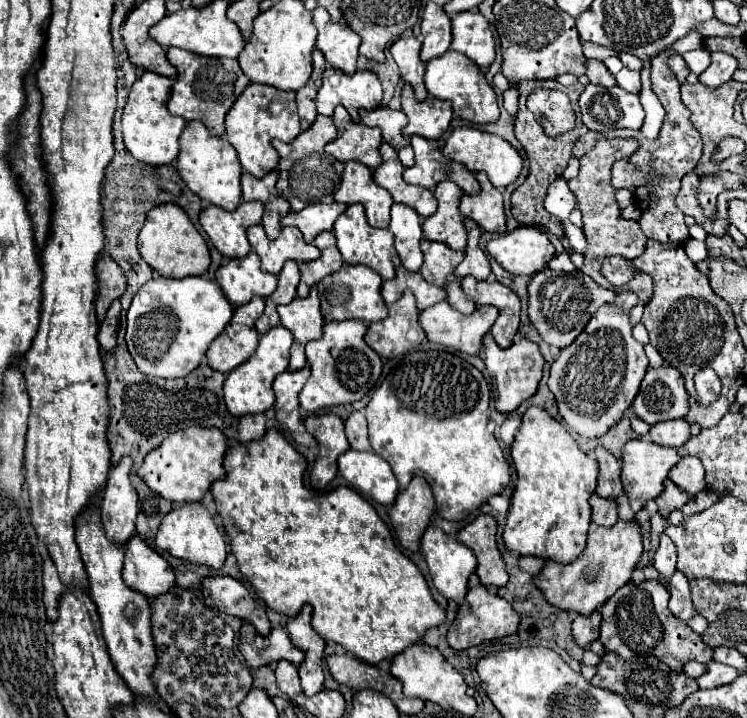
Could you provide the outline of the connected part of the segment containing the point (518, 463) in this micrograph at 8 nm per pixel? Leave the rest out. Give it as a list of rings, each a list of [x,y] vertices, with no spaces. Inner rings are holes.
[[[530,406],[524,412],[522,426],[512,442],[512,460],[518,472],[518,482],[512,494],[508,520],[502,532],[506,548],[520,556],[538,556],[544,560],[556,560],[560,564],[576,560],[586,546],[586,534],[592,522],[592,510],[588,500],[596,490],[596,480],[598,480],[596,460],[588,458],[578,448],[576,440],[568,434],[568,430],[540,406]]]

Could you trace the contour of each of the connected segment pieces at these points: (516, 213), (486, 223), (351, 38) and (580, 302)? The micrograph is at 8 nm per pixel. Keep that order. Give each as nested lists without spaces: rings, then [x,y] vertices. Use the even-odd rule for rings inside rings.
[[[522,80],[522,82],[516,84],[516,88],[518,88],[518,92],[520,92],[520,110],[518,110],[518,116],[516,116],[516,120],[514,120],[514,126],[516,126],[514,132],[516,132],[518,142],[522,144],[522,148],[524,148],[526,154],[528,154],[530,172],[528,172],[528,178],[524,180],[524,184],[518,186],[518,188],[512,192],[512,216],[514,216],[520,224],[524,224],[524,226],[546,228],[546,230],[552,232],[556,238],[564,238],[564,234],[562,234],[562,224],[560,224],[560,220],[558,220],[556,216],[552,216],[552,214],[546,212],[546,208],[544,208],[544,198],[546,198],[548,186],[550,186],[558,176],[562,176],[562,170],[566,168],[566,162],[568,162],[570,150],[572,150],[572,140],[576,140],[578,136],[582,136],[584,132],[588,132],[588,128],[582,124],[582,114],[577,104],[578,102],[571,102],[572,108],[577,116],[576,126],[574,126],[570,132],[560,134],[560,136],[556,136],[556,138],[546,136],[534,114],[526,108],[526,98],[538,87],[564,90],[564,92],[570,96],[570,100],[578,100],[580,94],[582,94],[582,90],[584,90],[584,84],[580,84],[580,82],[576,82],[574,86],[561,86],[554,80]]]
[[[478,172],[476,180],[480,182],[482,192],[478,196],[464,194],[460,200],[460,212],[478,222],[478,226],[488,232],[506,234],[506,214],[502,206],[502,194],[492,186],[486,174]]]
[[[316,8],[312,12],[312,22],[318,30],[316,48],[326,56],[326,60],[334,68],[346,74],[354,74],[360,36],[354,30],[350,30],[350,26],[342,22],[332,22],[326,10],[322,8]]]
[[[544,268],[542,272],[532,276],[528,294],[530,294],[530,300],[528,300],[530,322],[534,324],[542,340],[556,348],[570,346],[578,338],[578,334],[586,328],[592,314],[604,302],[614,302],[618,296],[614,290],[606,290],[598,286],[590,276],[582,274],[580,270],[566,274],[566,272],[554,272],[550,268]]]

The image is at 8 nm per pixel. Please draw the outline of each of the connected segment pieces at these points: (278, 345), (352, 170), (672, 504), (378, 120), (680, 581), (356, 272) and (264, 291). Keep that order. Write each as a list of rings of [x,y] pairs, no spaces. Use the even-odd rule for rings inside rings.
[[[276,326],[274,330],[266,332],[260,338],[260,344],[254,352],[254,356],[250,360],[246,360],[244,364],[240,364],[238,368],[234,368],[226,380],[224,380],[224,402],[228,406],[228,412],[236,418],[246,416],[246,414],[258,414],[258,412],[266,412],[272,404],[274,404],[274,390],[272,390],[272,382],[278,374],[282,374],[288,366],[288,352],[292,346],[292,334],[290,330],[286,330],[284,326]]]
[[[346,162],[342,184],[334,194],[334,200],[342,204],[362,204],[366,218],[374,228],[390,226],[390,206],[394,204],[392,196],[386,188],[374,182],[372,170],[358,162]]]
[[[666,480],[664,486],[666,486],[666,488],[664,488],[664,492],[656,498],[656,504],[658,504],[658,512],[660,512],[664,518],[668,518],[672,510],[682,508],[692,496],[686,494],[684,490],[680,490],[678,486],[674,486],[674,482],[670,482],[670,480]]]
[[[386,106],[376,108],[376,110],[360,110],[360,120],[364,126],[376,126],[382,130],[384,142],[388,142],[398,152],[404,168],[414,166],[412,146],[402,136],[402,128],[408,122],[408,118],[402,114],[402,110],[392,110]]]
[[[674,574],[668,582],[670,586],[670,612],[682,620],[682,622],[688,622],[696,610],[694,610],[694,604],[692,604],[692,598],[690,598],[690,584],[688,584],[688,578],[684,574]]]
[[[344,264],[338,270],[338,274],[330,274],[324,280],[320,280],[320,284],[318,284],[318,294],[320,294],[320,302],[322,302],[324,320],[328,322],[328,320],[358,318],[366,324],[376,322],[376,320],[384,320],[388,316],[388,306],[386,306],[384,298],[380,296],[380,286],[382,286],[380,274],[372,272],[368,266]]]
[[[250,252],[246,258],[234,258],[220,266],[216,272],[216,282],[232,306],[242,306],[254,296],[266,298],[272,294],[278,286],[278,276],[262,272],[258,254]]]

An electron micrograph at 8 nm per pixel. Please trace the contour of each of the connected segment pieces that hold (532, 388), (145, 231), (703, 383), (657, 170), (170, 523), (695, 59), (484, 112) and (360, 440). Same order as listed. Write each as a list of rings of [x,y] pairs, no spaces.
[[[488,332],[484,336],[482,358],[484,358],[486,368],[490,372],[490,378],[496,384],[496,390],[498,390],[498,398],[496,398],[496,410],[498,412],[514,412],[524,400],[528,400],[530,396],[536,394],[538,382],[542,378],[542,366],[544,366],[544,358],[538,350],[538,344],[534,344],[526,338],[520,338],[510,348],[502,350],[502,348],[496,346],[492,334]]]
[[[160,204],[148,212],[138,236],[138,250],[152,270],[156,270],[160,276],[176,280],[186,276],[202,276],[210,266],[210,252],[204,238],[178,204]]]
[[[702,368],[696,376],[694,376],[694,382],[696,382],[696,398],[702,406],[710,406],[714,404],[718,398],[720,398],[720,392],[722,392],[722,382],[720,378],[716,376],[714,370],[710,368]]]
[[[664,52],[660,56],[654,56],[650,60],[650,80],[652,80],[652,90],[656,92],[656,96],[660,98],[664,110],[666,110],[666,118],[664,118],[664,126],[660,130],[660,136],[656,142],[646,142],[646,140],[638,140],[640,142],[640,148],[630,156],[630,158],[622,158],[622,162],[616,162],[614,168],[612,168],[612,184],[616,188],[628,188],[634,196],[636,196],[636,202],[640,204],[642,208],[642,216],[638,220],[642,232],[648,236],[648,238],[656,238],[660,242],[672,242],[672,244],[684,244],[686,238],[688,238],[688,228],[684,224],[684,214],[682,210],[678,210],[676,206],[676,194],[680,190],[680,182],[688,172],[692,172],[698,164],[698,158],[700,158],[700,152],[702,152],[702,140],[700,140],[700,134],[692,128],[690,124],[690,112],[688,108],[682,104],[680,100],[680,82],[676,80],[676,74],[670,72],[668,68],[668,58],[674,56],[676,52]]]
[[[186,502],[182,506],[174,508],[172,512],[168,512],[164,516],[160,528],[158,528],[156,546],[160,550],[170,552],[172,556],[176,556],[180,560],[204,564],[204,566],[210,566],[210,568],[222,568],[222,564],[226,560],[224,534],[218,530],[210,512],[206,510],[206,506],[202,502]]]
[[[697,49],[683,54],[689,70],[699,76],[711,62],[710,52],[707,49]]]
[[[448,50],[446,54],[432,58],[426,66],[426,88],[434,98],[440,100],[450,100],[454,114],[458,114],[464,120],[470,120],[474,124],[488,124],[488,122],[496,122],[500,116],[498,110],[498,98],[496,92],[492,90],[492,86],[486,82],[484,74],[480,72],[480,68],[466,56]]]
[[[352,412],[346,420],[346,436],[352,450],[370,450],[368,424],[362,412]]]

